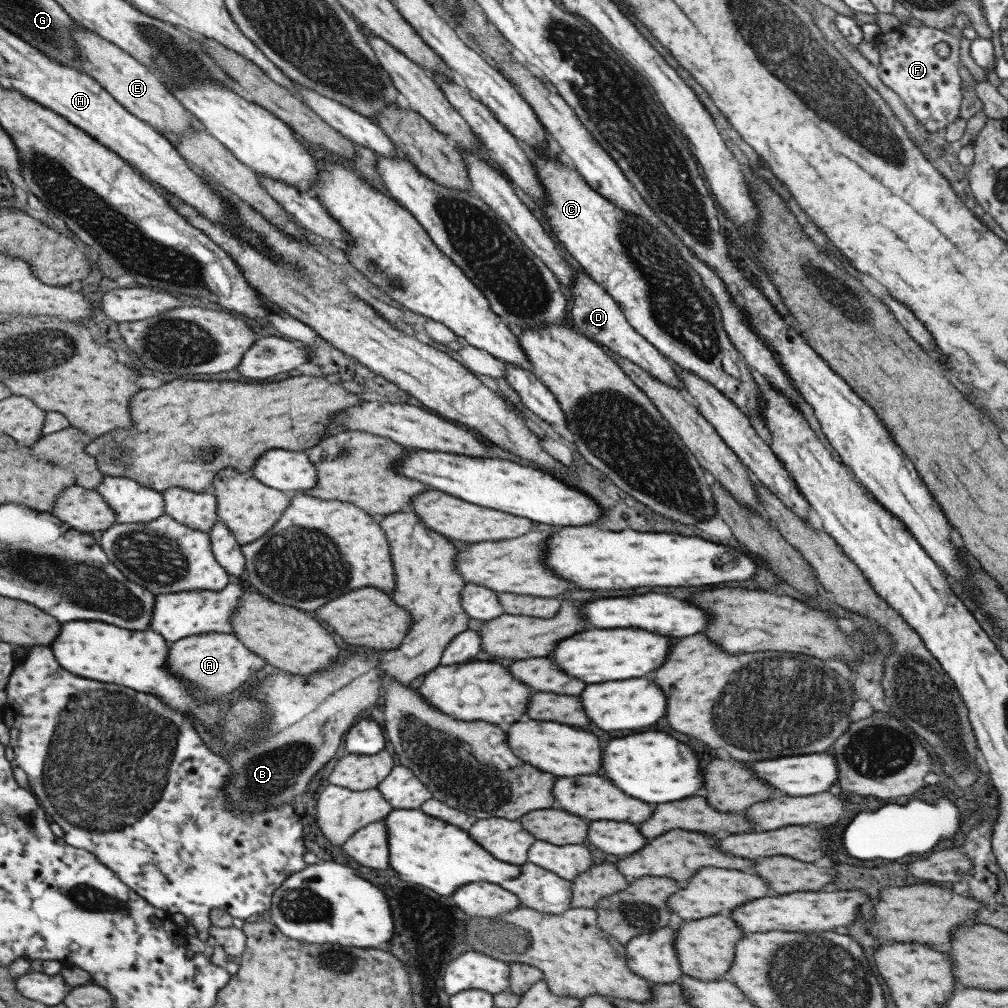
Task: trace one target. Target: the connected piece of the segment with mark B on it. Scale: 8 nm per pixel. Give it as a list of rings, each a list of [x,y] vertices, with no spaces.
[[[409,509],[380,516],[378,517],[378,523],[380,529],[383,531],[383,534],[386,536],[393,570],[395,570],[395,588],[393,589],[393,594],[391,594],[390,598],[398,607],[407,610],[408,614],[411,615],[412,618],[411,626],[408,628],[403,641],[401,641],[401,645],[393,649],[393,651],[389,650],[377,652],[372,650],[371,654],[351,654],[351,656],[347,656],[345,660],[339,660],[339,662],[335,660],[331,668],[327,668],[327,670],[319,670],[319,672],[311,674],[309,678],[303,678],[303,676],[299,678],[299,675],[291,674],[273,674],[272,676],[265,677],[265,680],[261,680],[261,684],[255,684],[255,686],[257,686],[257,688],[255,688],[255,690],[257,690],[255,694],[259,694],[259,688],[261,688],[261,692],[263,692],[263,700],[265,700],[265,704],[267,704],[267,714],[269,714],[269,726],[267,726],[267,732],[265,732],[263,736],[259,736],[259,740],[257,740],[257,742],[253,742],[253,746],[251,746],[251,748],[247,748],[247,750],[233,750],[233,752],[229,752],[229,764],[231,764],[233,774],[231,774],[229,784],[227,784],[227,798],[224,798],[224,805],[227,808],[237,807],[240,811],[249,813],[252,816],[255,811],[262,811],[265,807],[276,807],[285,803],[291,804],[293,796],[297,796],[298,794],[305,792],[309,778],[311,778],[311,776],[313,776],[313,774],[315,774],[315,772],[323,766],[323,762],[326,763],[327,760],[331,760],[331,758],[333,758],[333,755],[337,752],[337,746],[339,746],[339,742],[341,742],[341,738],[343,738],[343,732],[345,732],[345,730],[347,730],[347,728],[349,728],[349,726],[357,720],[357,714],[365,710],[367,706],[372,707],[373,704],[375,704],[379,697],[379,688],[382,687],[380,680],[383,679],[383,675],[387,675],[392,679],[398,680],[401,684],[409,684],[413,678],[425,675],[433,670],[433,668],[436,668],[439,665],[439,660],[441,660],[441,654],[447,647],[447,644],[449,644],[449,641],[457,636],[457,634],[467,629],[467,620],[469,620],[469,617],[463,608],[461,608],[460,603],[460,594],[464,585],[464,580],[456,569],[457,550],[455,549],[455,546],[453,546],[451,539],[440,535],[438,532],[432,531],[430,528],[427,528],[423,524],[423,521],[418,519],[418,516]]]

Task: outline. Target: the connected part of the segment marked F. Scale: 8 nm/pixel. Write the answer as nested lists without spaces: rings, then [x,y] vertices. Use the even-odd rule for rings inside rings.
[[[903,24],[884,35],[879,34],[873,42],[879,53],[879,64],[876,67],[877,76],[885,86],[888,86],[903,100],[907,108],[911,111],[911,114],[929,132],[941,132],[948,124],[951,124],[951,122],[959,117],[962,99],[960,84],[962,80],[957,72],[957,63],[959,62],[959,39],[957,37],[945,33],[941,29]],[[937,42],[945,42],[949,46],[947,57],[939,58],[935,51],[933,51],[933,46]]]

